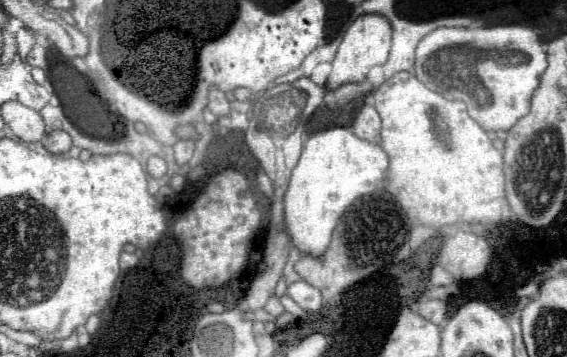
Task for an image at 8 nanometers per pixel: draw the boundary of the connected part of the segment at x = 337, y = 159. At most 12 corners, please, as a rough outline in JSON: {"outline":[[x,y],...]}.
{"outline":[[350,127],[308,137],[284,195],[298,251],[322,257],[342,213],[386,181]]}

